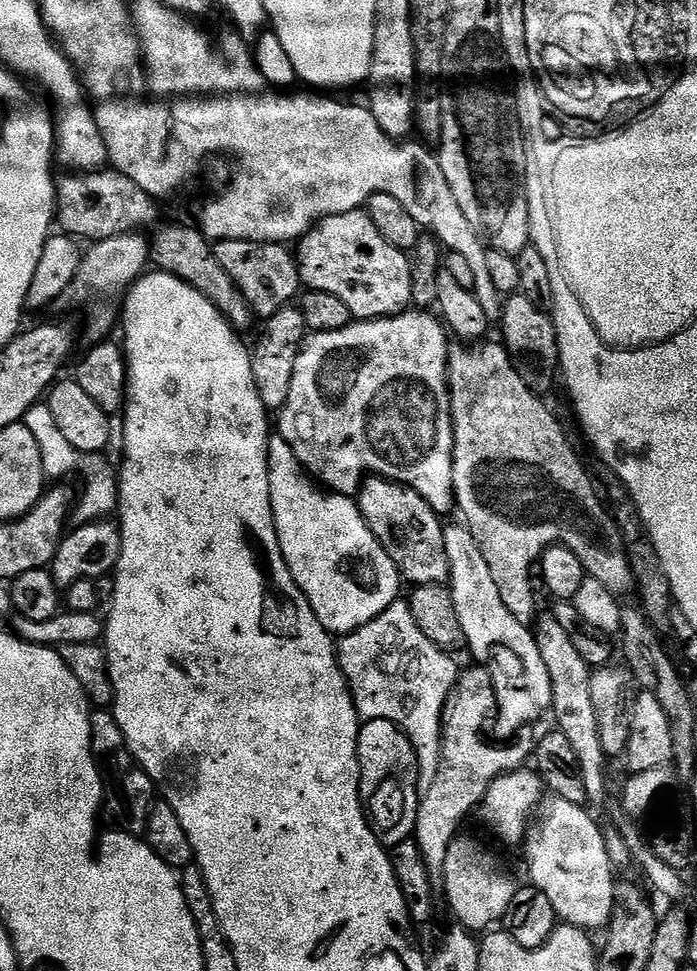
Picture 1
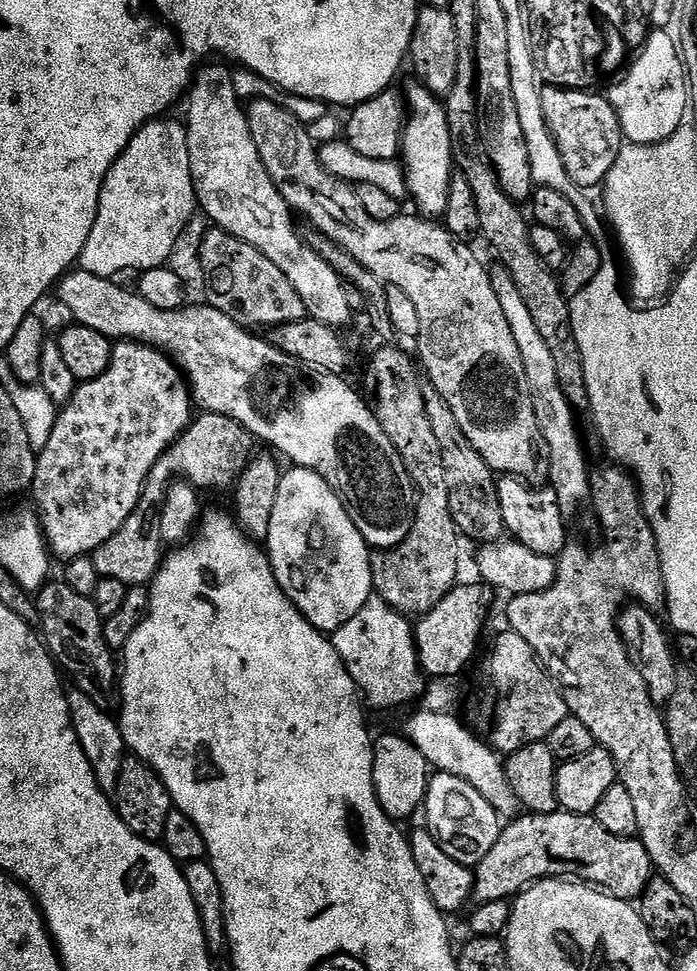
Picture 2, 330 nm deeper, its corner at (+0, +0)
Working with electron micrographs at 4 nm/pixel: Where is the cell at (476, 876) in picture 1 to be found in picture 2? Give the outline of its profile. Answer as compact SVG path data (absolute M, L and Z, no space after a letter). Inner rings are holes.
M445 772L435 773L428 784L424 815L428 831L455 861L475 866L490 852L500 837L501 817L480 794L462 778Z

